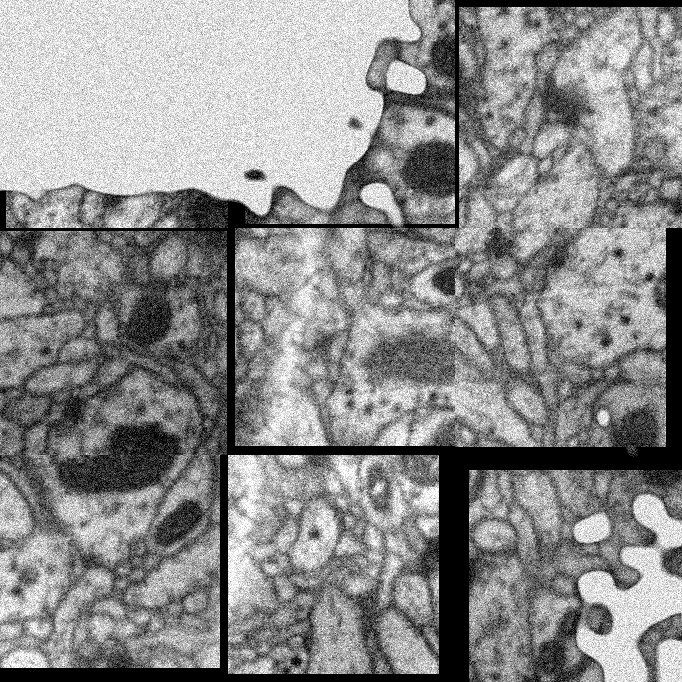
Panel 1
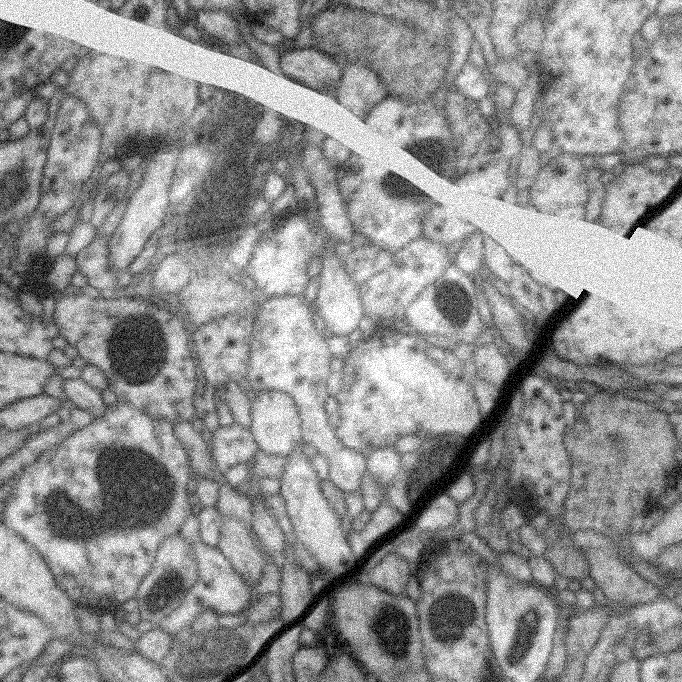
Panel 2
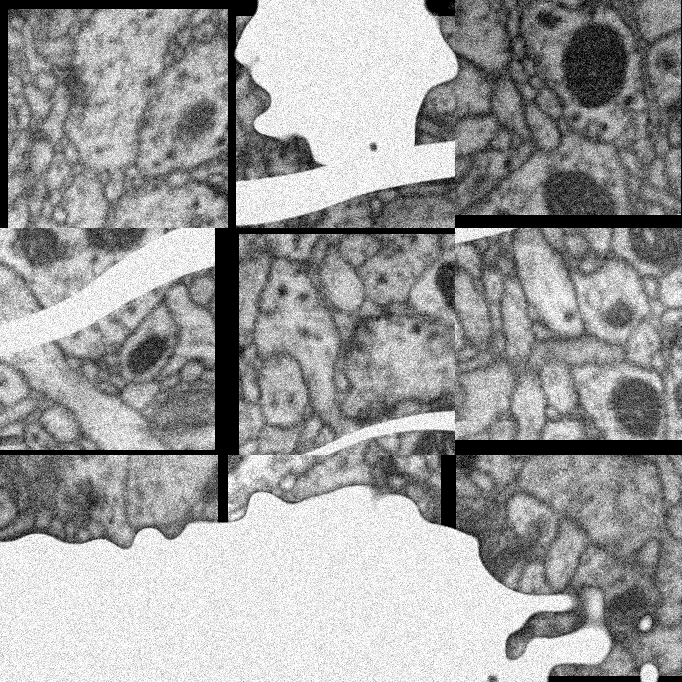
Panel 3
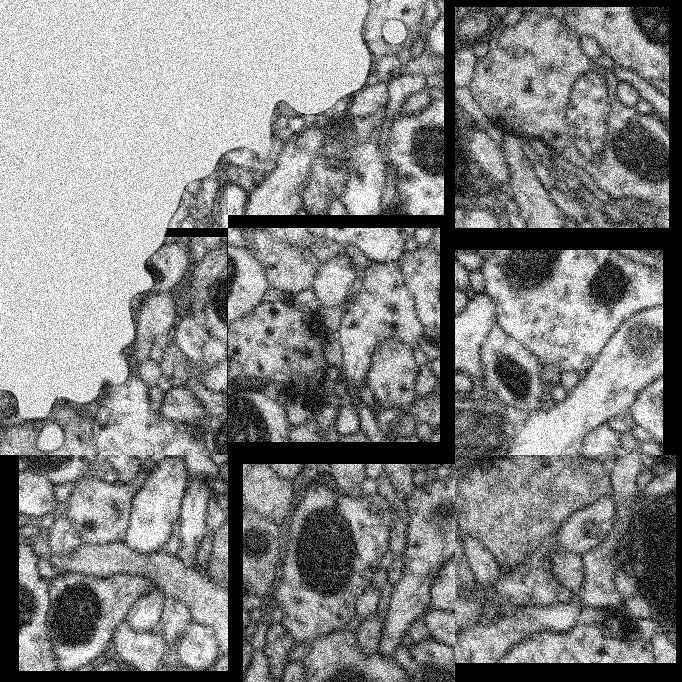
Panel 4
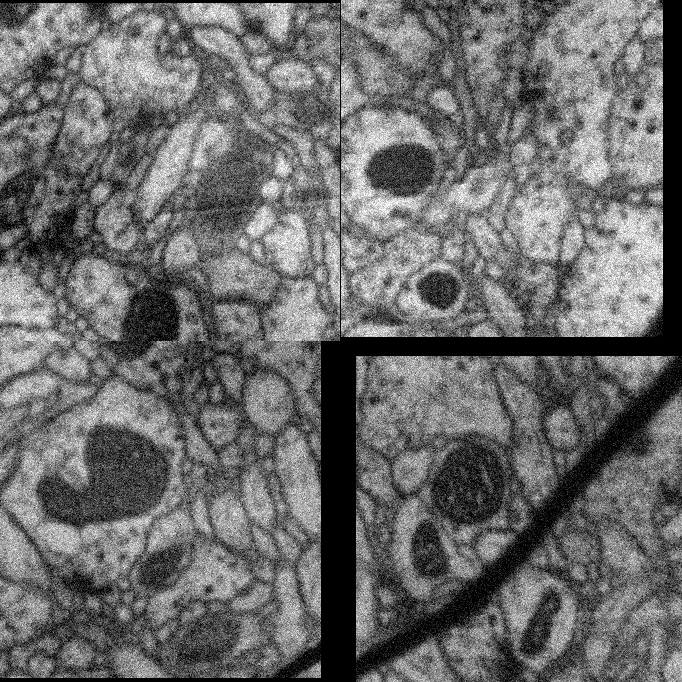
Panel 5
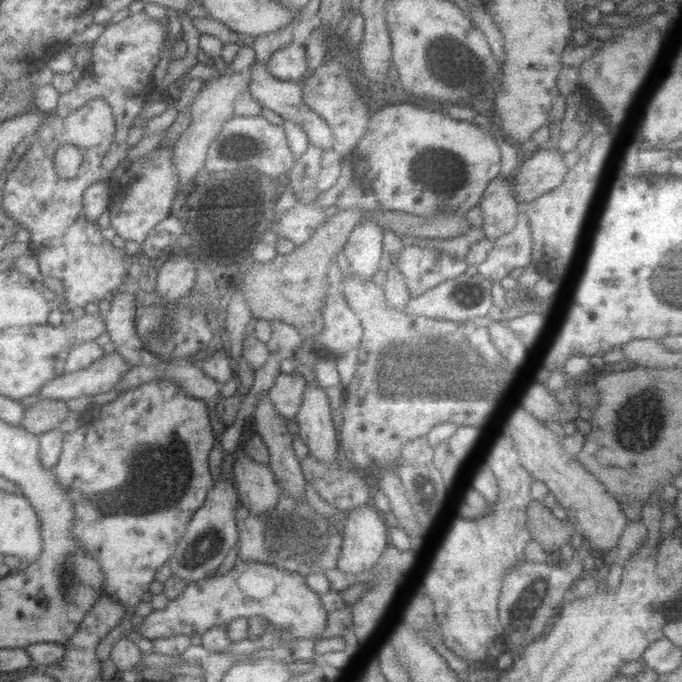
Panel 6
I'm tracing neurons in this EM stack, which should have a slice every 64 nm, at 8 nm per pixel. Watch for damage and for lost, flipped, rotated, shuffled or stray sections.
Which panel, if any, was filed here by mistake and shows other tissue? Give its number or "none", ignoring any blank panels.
none

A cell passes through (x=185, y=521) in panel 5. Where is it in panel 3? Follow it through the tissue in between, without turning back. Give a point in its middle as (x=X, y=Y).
(x=146, y=352)

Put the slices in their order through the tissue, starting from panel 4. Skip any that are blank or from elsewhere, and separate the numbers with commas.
4, 3, 2, 5, 1, 6

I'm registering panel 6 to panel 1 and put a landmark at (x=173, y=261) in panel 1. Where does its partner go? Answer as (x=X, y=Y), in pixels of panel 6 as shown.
(x=184, y=271)

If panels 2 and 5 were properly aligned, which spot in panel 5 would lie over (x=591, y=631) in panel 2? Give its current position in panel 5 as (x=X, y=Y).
(x=609, y=623)

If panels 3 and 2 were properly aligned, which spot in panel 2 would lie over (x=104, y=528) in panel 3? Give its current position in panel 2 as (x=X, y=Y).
(x=542, y=528)

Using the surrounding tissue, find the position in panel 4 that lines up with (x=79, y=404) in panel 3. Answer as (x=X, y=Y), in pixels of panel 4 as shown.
(x=573, y=423)

